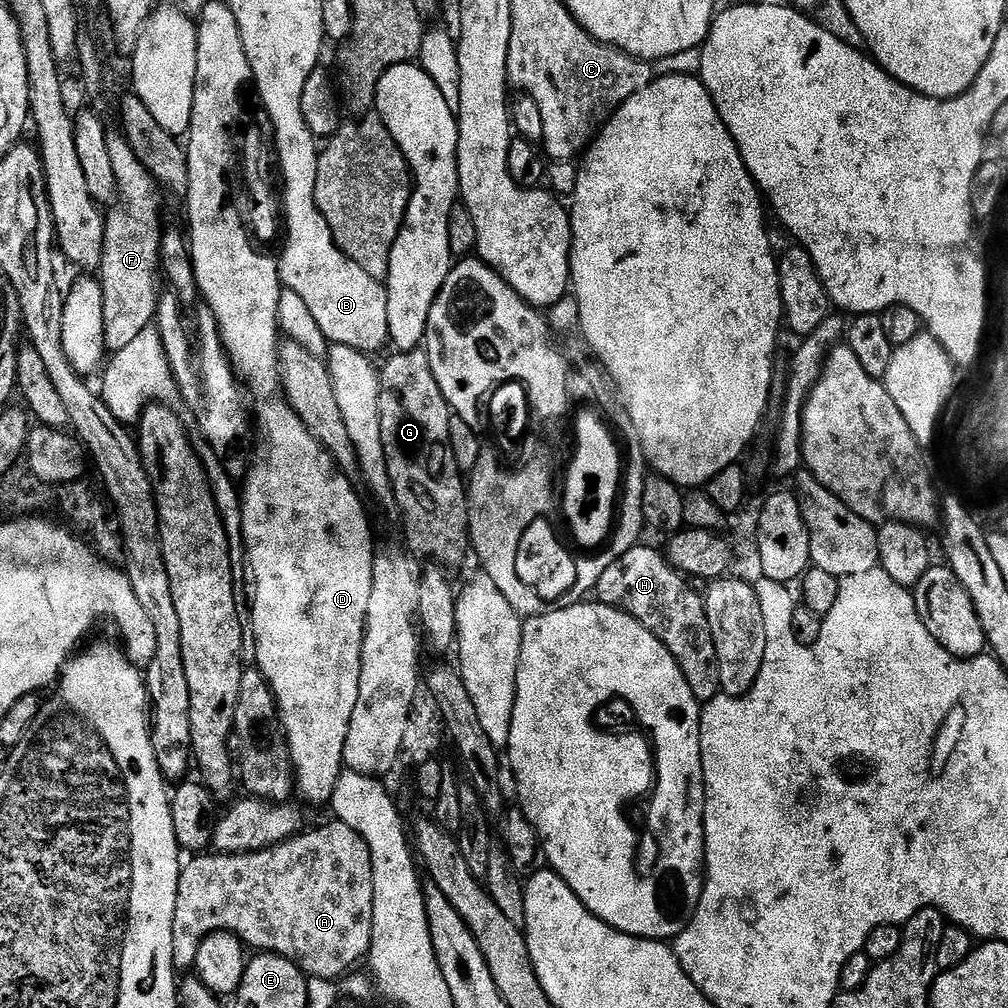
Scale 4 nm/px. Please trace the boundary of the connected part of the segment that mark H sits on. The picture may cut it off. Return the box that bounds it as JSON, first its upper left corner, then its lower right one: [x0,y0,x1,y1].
[594,542,721,702]

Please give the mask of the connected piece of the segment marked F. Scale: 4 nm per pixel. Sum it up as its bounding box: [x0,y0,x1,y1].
[98,134,162,353]

